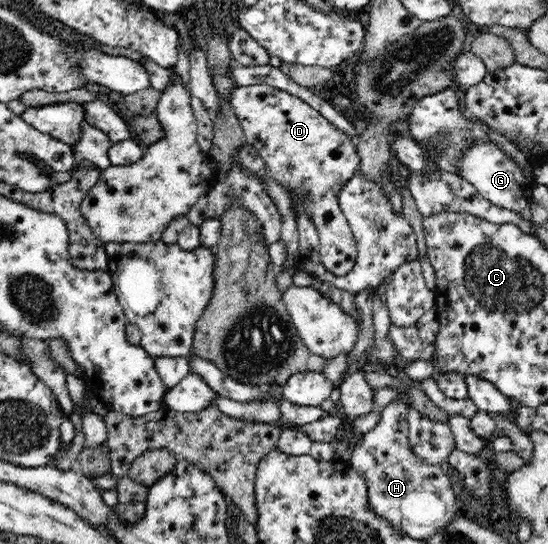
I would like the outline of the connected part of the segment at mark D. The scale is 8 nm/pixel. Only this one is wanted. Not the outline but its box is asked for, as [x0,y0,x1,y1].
[228,84,360,276]

